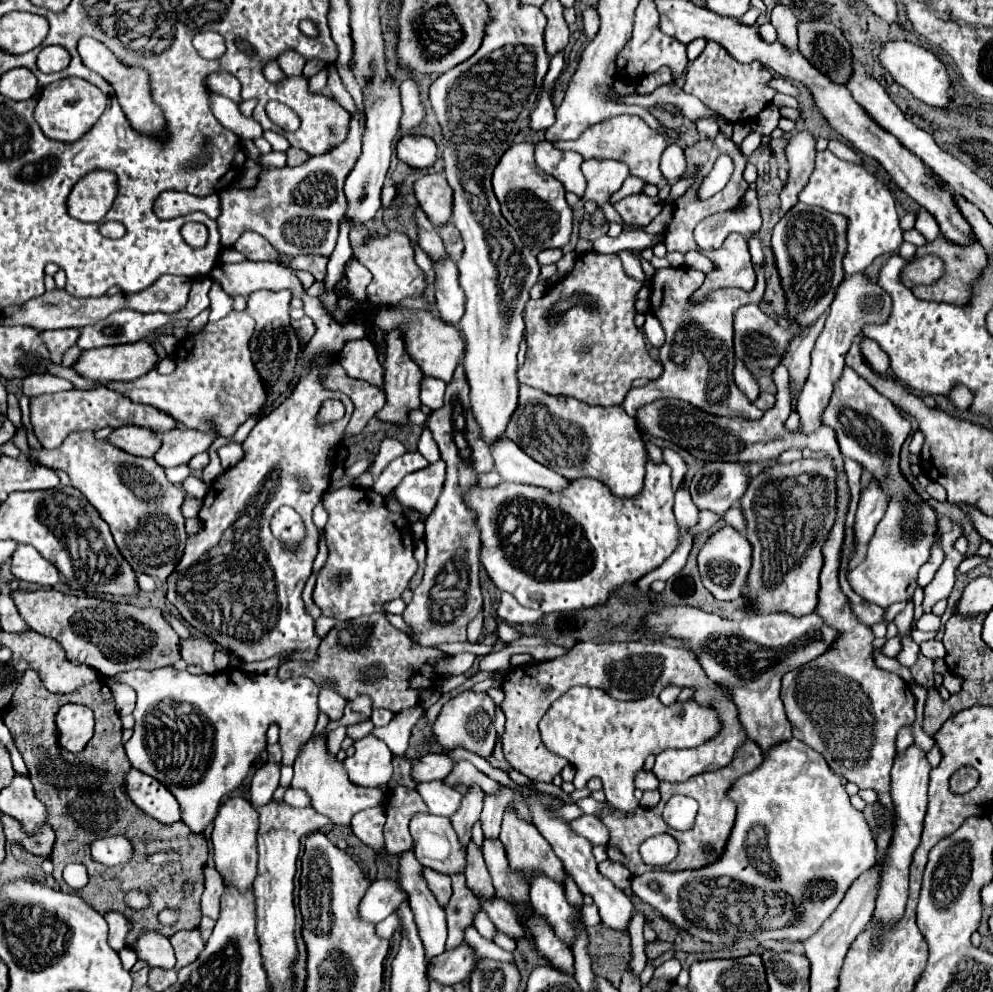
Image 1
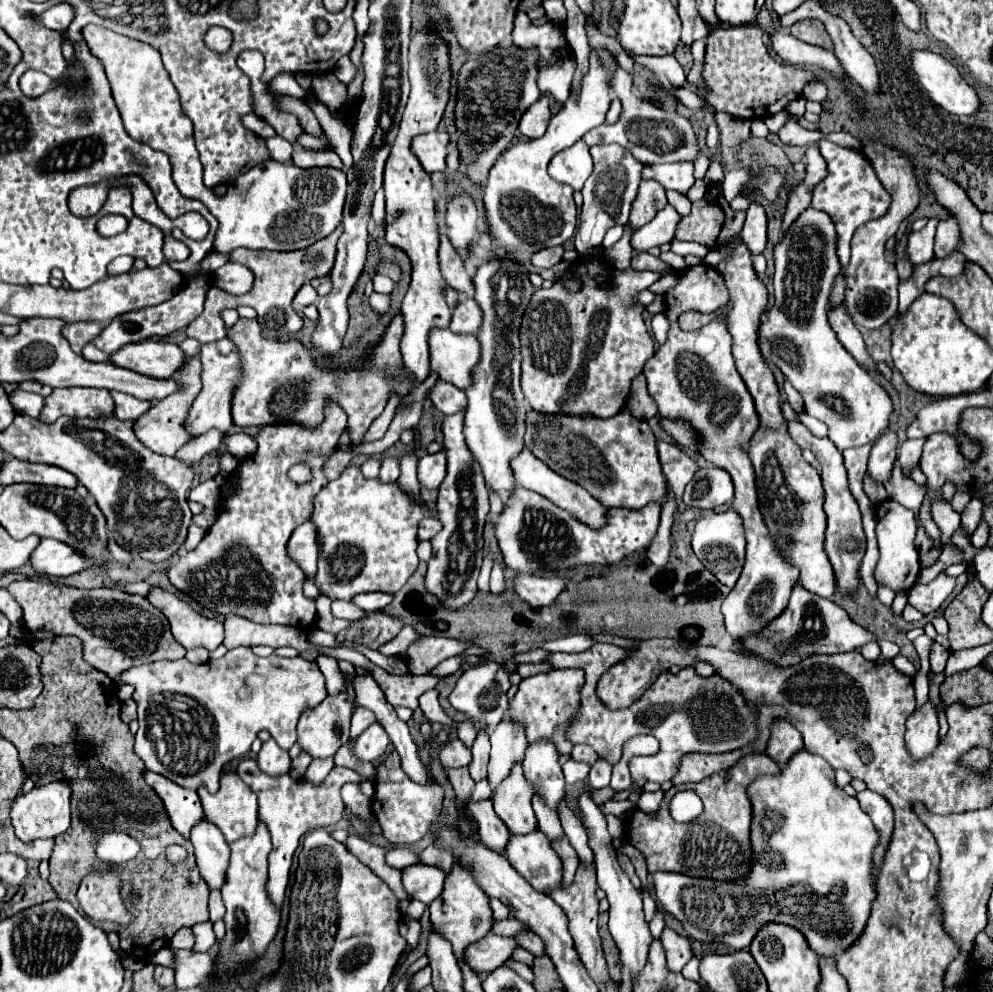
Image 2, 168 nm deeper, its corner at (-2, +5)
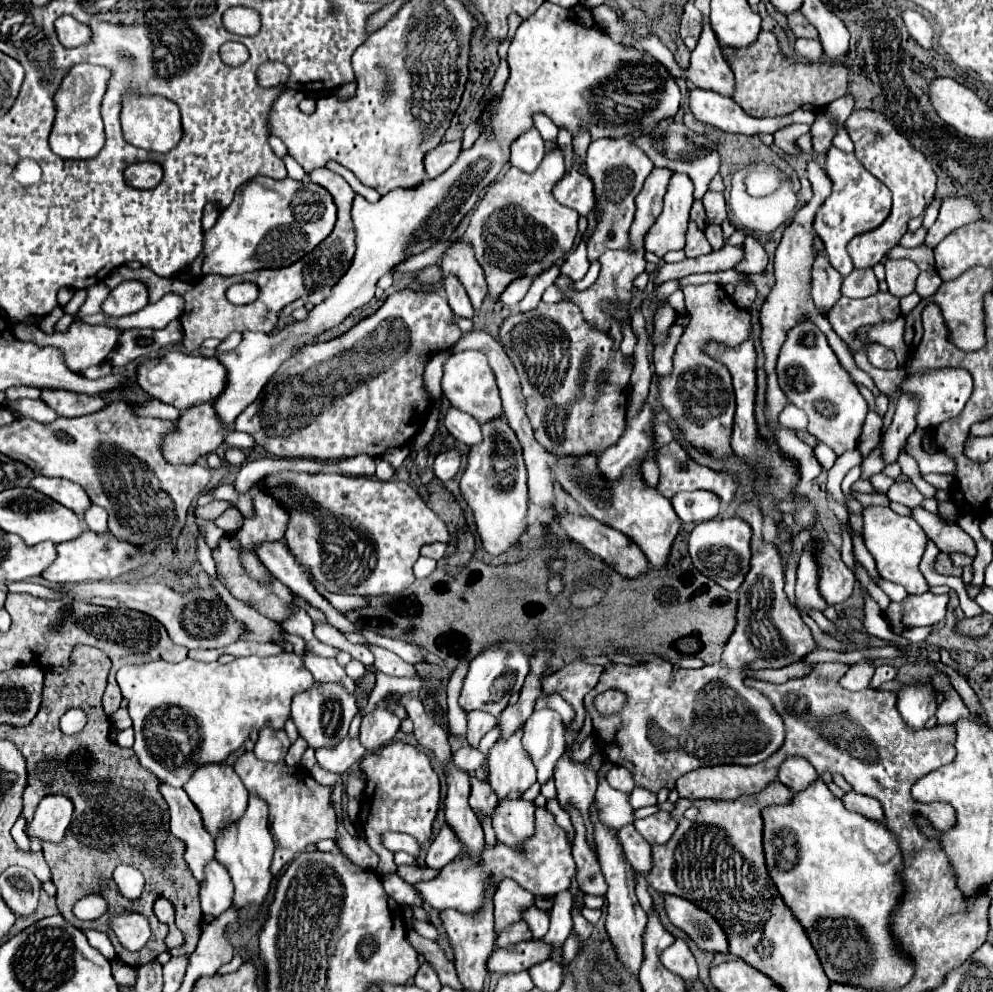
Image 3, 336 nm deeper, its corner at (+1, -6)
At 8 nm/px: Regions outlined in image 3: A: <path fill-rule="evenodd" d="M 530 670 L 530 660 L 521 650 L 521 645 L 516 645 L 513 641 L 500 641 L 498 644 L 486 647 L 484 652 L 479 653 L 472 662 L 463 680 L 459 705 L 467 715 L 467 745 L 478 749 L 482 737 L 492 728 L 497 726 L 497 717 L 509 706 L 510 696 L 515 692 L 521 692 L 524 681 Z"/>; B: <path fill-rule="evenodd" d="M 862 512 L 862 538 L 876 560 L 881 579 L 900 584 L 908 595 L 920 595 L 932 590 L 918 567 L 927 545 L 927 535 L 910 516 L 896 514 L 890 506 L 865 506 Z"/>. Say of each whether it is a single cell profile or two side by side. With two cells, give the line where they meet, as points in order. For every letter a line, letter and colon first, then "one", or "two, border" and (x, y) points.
A: two, border (465, 711), (479, 709), (496, 717)
B: one

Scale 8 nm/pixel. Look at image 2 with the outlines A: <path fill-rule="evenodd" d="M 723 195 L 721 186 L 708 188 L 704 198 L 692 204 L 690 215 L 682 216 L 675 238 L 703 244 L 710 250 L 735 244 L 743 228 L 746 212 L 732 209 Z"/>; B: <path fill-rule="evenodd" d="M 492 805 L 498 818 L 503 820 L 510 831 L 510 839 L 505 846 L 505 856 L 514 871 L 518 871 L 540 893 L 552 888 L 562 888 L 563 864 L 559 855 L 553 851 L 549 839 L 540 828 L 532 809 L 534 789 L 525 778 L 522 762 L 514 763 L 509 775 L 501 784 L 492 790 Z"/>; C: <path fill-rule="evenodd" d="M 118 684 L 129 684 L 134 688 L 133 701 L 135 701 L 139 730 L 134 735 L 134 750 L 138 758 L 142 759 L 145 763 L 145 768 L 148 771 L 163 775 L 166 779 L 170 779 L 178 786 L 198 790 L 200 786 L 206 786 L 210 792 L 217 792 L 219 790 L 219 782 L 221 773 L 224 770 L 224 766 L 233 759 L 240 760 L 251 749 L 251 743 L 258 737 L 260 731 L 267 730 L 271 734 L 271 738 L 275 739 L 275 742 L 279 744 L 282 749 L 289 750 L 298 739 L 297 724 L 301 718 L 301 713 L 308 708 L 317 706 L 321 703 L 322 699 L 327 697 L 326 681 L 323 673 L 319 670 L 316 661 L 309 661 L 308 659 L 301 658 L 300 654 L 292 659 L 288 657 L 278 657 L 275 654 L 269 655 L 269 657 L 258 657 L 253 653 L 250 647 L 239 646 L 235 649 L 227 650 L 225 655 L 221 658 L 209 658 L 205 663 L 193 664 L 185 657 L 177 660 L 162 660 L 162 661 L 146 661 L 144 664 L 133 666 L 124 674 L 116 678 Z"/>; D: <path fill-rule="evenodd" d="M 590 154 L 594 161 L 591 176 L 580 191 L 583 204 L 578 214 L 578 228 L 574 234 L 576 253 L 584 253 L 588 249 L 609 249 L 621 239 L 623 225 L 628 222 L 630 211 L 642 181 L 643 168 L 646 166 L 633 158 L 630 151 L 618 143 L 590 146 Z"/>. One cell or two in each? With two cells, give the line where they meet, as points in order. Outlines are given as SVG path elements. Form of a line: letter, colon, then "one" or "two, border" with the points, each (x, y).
A: one
B: two, border (538, 829), (527, 833), (510, 832)
C: one
D: two, border (622, 226), (620, 224), (612, 226), (605, 233), (601, 246)

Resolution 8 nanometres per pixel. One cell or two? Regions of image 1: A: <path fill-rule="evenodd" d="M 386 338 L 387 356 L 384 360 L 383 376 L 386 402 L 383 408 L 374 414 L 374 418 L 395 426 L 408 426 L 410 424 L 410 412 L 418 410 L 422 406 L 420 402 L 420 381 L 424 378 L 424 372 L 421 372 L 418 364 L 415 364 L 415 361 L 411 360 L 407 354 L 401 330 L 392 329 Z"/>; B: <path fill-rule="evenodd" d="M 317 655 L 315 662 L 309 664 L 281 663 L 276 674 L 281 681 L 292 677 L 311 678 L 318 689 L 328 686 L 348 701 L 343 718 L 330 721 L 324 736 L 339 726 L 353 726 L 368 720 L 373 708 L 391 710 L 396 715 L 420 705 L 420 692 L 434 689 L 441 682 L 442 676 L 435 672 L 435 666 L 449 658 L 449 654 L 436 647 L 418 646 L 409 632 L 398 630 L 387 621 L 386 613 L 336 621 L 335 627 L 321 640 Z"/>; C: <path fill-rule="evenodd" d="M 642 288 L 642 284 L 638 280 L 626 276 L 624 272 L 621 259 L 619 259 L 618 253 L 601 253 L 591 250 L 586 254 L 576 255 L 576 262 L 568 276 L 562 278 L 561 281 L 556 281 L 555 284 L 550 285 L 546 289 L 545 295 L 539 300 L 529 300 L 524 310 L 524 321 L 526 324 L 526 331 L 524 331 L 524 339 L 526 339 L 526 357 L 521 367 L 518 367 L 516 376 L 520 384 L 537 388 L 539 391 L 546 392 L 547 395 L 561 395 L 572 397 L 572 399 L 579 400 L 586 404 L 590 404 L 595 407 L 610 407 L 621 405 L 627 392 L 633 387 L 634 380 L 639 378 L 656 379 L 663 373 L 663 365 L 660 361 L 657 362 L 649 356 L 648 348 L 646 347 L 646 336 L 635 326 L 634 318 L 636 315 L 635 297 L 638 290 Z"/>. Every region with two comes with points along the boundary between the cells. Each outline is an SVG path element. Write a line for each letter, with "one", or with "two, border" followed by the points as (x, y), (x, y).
A: one
B: two, border (348, 701), (363, 693), (370, 699), (372, 708)
C: one

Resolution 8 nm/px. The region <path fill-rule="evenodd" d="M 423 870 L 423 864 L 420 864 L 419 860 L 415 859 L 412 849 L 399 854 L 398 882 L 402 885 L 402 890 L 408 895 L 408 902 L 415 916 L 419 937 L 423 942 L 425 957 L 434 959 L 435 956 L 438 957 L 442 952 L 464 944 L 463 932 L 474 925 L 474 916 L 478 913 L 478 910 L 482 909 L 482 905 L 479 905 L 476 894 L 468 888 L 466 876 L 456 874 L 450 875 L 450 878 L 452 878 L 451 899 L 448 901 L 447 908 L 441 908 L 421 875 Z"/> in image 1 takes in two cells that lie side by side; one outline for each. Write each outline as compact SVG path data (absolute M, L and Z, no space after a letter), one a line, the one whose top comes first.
M412 849L405 850L405 852L399 854L399 864L397 868L397 872L399 873L398 882L402 885L402 890L408 895L408 902L415 916L419 937L423 942L425 957L434 959L435 956L438 957L442 952L446 952L448 928L446 926L446 912L439 906L428 884L425 883L424 877L421 875L423 870L423 864L420 864L419 860L415 859Z
M464 874L450 875L450 878L452 878L452 896L447 908L444 909L448 928L446 950L464 944L464 930L474 925L474 916L482 909L476 894L468 888Z

